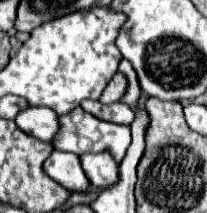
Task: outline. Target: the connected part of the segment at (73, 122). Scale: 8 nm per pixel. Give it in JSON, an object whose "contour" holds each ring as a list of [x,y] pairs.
{"contour":[[[80,106],[74,112],[60,116],[60,132],[54,148],[62,152],[74,152],[78,156],[86,152],[110,152],[116,162],[126,156],[130,146],[130,126],[102,122],[100,118],[84,112]]]}

